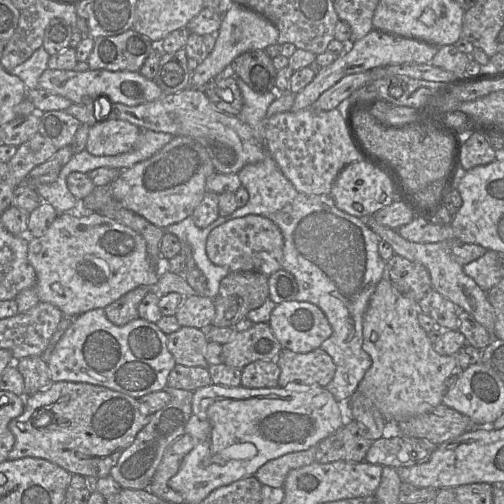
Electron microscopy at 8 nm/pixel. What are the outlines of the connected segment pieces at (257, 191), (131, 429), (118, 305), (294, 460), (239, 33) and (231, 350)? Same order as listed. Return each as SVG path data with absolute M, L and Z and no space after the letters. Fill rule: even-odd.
M270 155L261 162L247 164L238 176L249 194L246 205L228 216L219 216L205 228L196 226L189 216L163 230L190 245L195 265L207 279L203 295L214 301L221 280L230 270L213 264L208 258L206 241L210 232L224 221L247 215L261 215L272 220L284 239L282 269L291 273L298 284L295 300L317 305L333 329L331 336L320 346L336 365L335 375L325 388L337 402L347 404L372 363L362 348L363 317L377 284L386 277L386 261L378 253L380 238L365 220L338 209L330 195L309 195L297 191Z
M52 382L48 387L25 397L23 413L9 423L9 428L15 436L15 443L8 459L42 458L57 464L71 474L102 478L110 474L122 452L132 444L137 433L148 423L149 415L146 414L146 409L139 399L107 387L84 382ZM41 410L51 411L53 420L47 426L35 427L33 415Z
M139 286L124 294L118 300L104 308L110 322L116 326L124 326L139 317L138 306L142 299L155 288L152 286Z
M311 447L304 451L288 453L269 460L256 471L254 477L262 485L281 488L290 471L315 462L315 452L316 447Z
M233 2L222 17L213 51L199 63L191 73L188 89L202 90L203 87L222 72L228 72L233 60L239 55L253 50L264 50L277 44L279 36L276 26L261 14Z
M254 323L248 330L236 331L223 349L224 363L241 370L257 360L276 360L282 346L269 323Z

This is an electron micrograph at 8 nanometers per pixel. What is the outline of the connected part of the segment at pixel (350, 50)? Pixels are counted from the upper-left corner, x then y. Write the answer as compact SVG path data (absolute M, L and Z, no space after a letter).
M375 29L354 43L343 44L346 45L346 50L331 65L320 68L314 79L295 95L290 111L297 112L311 107L323 92L347 75L365 72L377 67L431 63L438 50L437 46L422 40L391 35Z

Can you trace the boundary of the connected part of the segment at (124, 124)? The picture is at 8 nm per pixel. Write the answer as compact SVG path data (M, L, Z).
M125 120L97 122L89 128L85 150L93 156L115 156L131 151L141 129Z

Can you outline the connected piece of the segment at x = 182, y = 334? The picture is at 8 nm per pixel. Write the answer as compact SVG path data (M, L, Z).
M181 326L167 335L167 347L177 364L189 367L208 367L206 347L209 342L206 330Z

